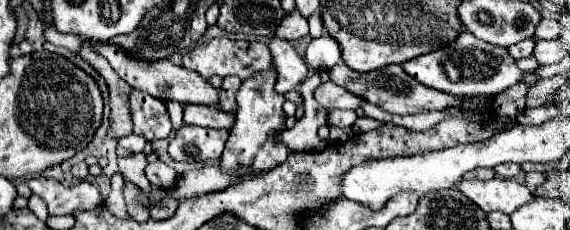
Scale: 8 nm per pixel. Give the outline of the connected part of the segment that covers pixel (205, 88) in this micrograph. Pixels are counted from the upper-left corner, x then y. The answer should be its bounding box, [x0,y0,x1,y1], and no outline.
[100,44,220,106]

